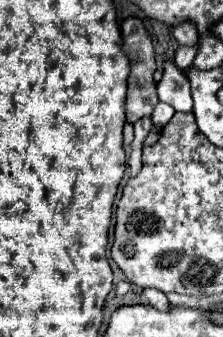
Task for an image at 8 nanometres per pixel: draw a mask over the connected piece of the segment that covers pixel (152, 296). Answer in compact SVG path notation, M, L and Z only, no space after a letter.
M152 288L150 290L144 290L144 296L146 296L148 304L154 306L154 308L158 308L158 310L168 310L170 308L166 294L162 294L160 290L152 290Z

